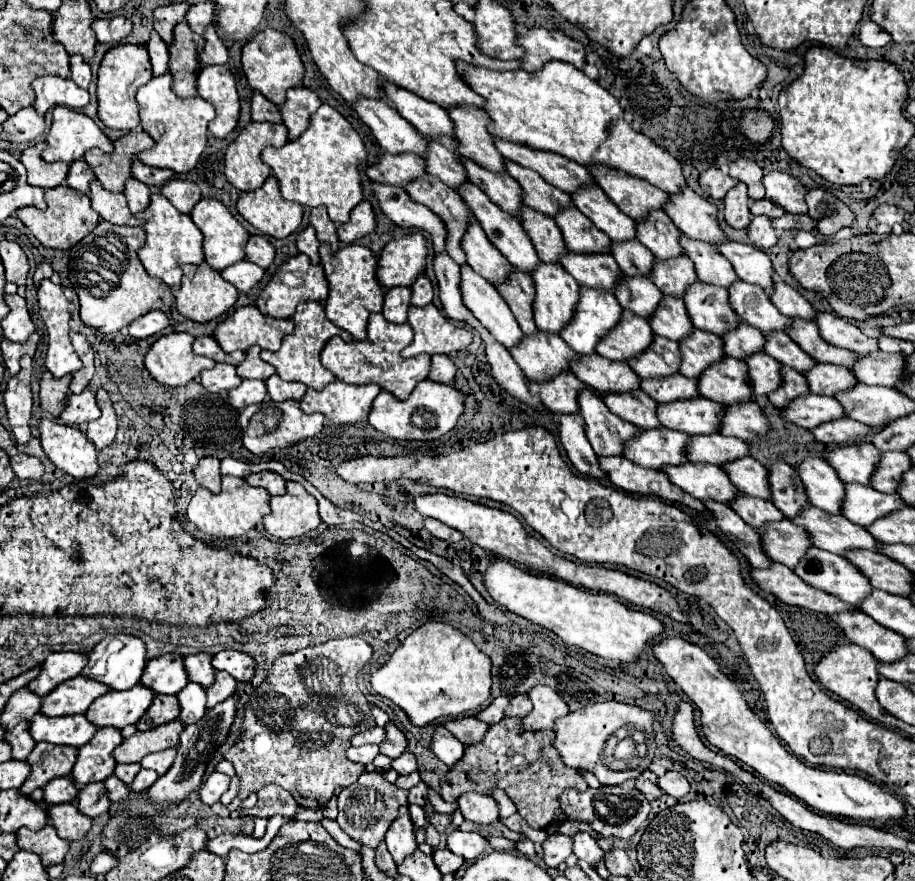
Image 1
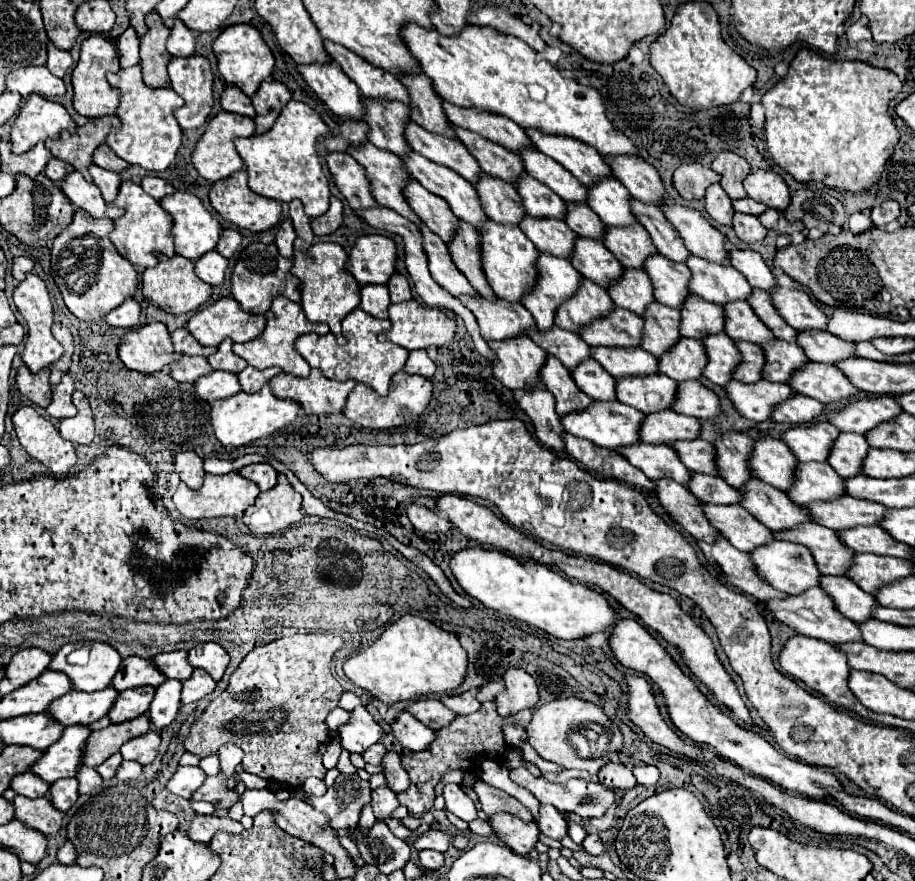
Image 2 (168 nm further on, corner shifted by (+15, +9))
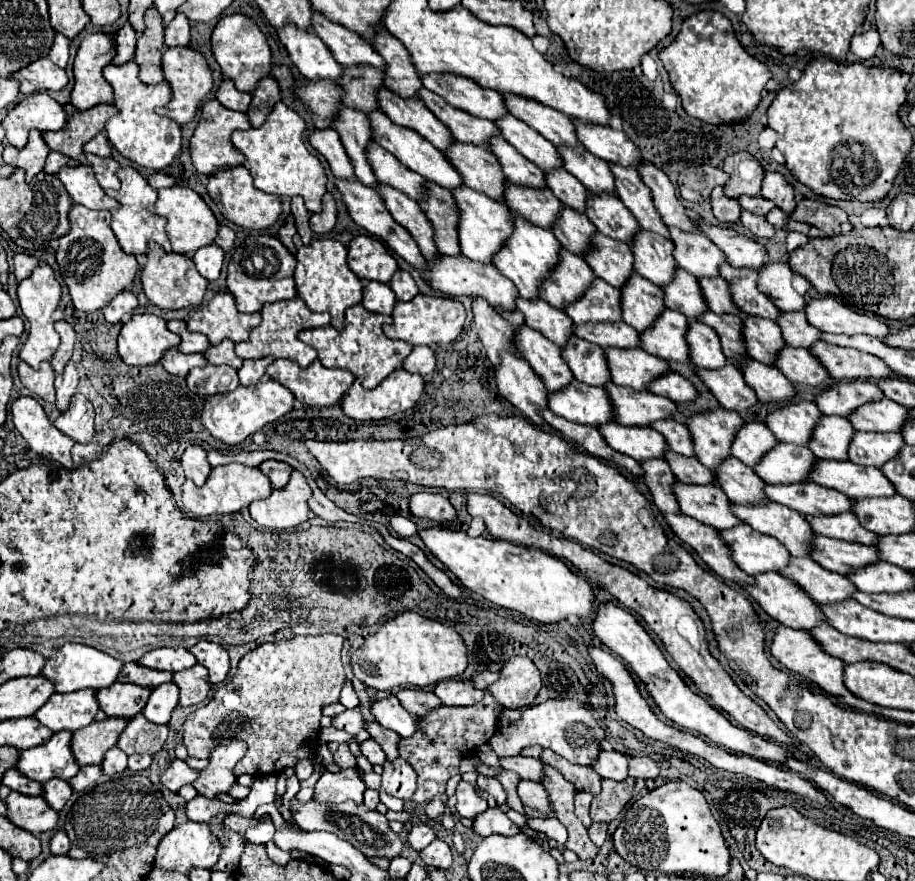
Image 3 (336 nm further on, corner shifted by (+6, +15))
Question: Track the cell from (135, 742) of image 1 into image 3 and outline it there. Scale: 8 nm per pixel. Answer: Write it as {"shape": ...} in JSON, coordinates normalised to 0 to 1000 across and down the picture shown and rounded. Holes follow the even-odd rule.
{"shape":[[[118,814],[114,818],[103,818],[96,825],[85,827],[79,834],[79,852],[81,862],[87,871],[92,868],[109,868],[114,862],[114,855],[127,846],[129,832],[133,832],[138,816]]]}

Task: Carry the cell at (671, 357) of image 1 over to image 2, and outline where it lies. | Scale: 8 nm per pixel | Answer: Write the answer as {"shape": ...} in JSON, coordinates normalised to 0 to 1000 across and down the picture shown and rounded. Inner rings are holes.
{"shape":[[[674,348],[674,358],[657,362],[657,367],[648,367],[648,371],[644,371],[635,383],[639,383],[639,389],[648,394],[701,394],[703,362]]]}

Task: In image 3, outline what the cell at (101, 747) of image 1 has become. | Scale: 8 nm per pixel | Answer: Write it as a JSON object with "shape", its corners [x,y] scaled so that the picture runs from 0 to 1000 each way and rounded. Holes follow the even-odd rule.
{"shape":[[[77,830],[59,832],[55,837],[55,841],[46,843],[37,850],[24,852],[20,857],[17,873],[26,882],[42,886],[42,889],[50,889],[52,884],[59,884],[59,882],[74,886],[87,873],[85,866],[81,864],[77,841],[79,841]]]}

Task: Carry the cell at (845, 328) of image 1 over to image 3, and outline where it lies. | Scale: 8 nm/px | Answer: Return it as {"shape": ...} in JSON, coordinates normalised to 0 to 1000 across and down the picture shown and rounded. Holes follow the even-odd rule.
{"shape":[[[835,299],[828,305],[828,328],[855,353],[877,353],[881,339],[866,326],[866,308],[861,299]]]}

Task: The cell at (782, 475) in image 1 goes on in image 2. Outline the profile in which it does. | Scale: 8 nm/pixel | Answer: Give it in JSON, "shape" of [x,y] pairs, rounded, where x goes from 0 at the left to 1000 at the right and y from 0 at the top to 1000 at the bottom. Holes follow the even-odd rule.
{"shape":[[[790,491],[788,498],[781,503],[784,507],[784,526],[788,526],[788,541],[805,553],[812,555],[821,544],[819,521],[823,514],[823,498],[814,491]]]}

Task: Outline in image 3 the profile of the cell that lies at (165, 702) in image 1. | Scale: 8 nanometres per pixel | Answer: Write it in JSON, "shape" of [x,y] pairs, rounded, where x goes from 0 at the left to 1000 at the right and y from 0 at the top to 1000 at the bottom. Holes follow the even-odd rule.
{"shape":[[[125,775],[116,782],[107,782],[107,800],[118,814],[136,814],[142,816],[151,809],[155,809],[164,782],[144,778],[144,775]]]}

